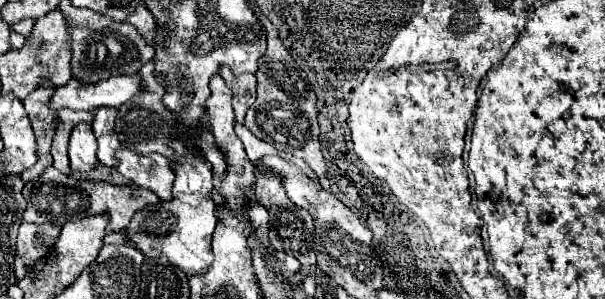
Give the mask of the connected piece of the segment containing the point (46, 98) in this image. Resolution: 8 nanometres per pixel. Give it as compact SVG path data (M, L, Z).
M38 88L24 98L24 108L30 116L34 136L36 136L36 156L38 156L38 162L32 168L22 172L24 182L36 180L44 172L44 168L48 168L52 164L50 144L52 144L54 132L58 128L56 110L52 110L48 106L52 94L54 94L54 88Z

